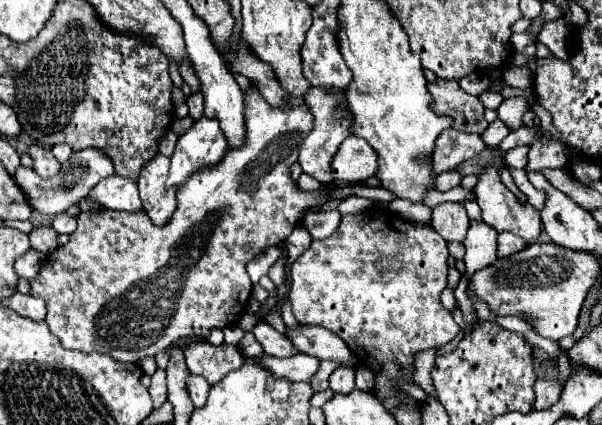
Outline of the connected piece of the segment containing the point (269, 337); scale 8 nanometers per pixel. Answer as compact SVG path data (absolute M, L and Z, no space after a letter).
M258 322L252 330L252 334L256 336L256 340L262 344L264 352L270 356L278 356L278 358L286 358L294 354L294 346L292 342L282 336L280 332L276 332L272 326L268 326L266 322Z

